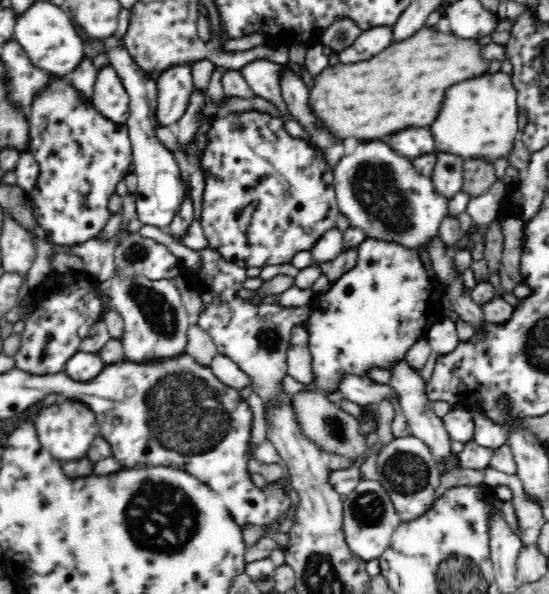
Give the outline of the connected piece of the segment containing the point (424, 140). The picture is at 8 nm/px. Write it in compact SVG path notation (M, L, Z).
M407 128L405 132L397 132L397 136L390 136L388 143L397 152L415 159L418 156L433 153L436 149L434 136L427 128Z

